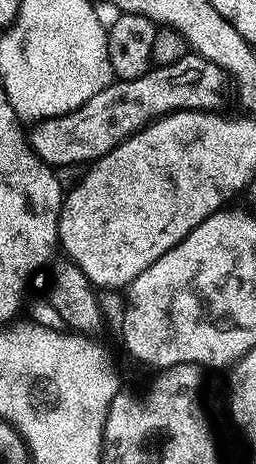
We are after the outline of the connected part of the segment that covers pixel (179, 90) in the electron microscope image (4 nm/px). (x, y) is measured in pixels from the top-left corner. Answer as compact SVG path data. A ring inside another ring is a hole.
M190 54L179 58L179 62L150 67L149 71L134 80L114 79L103 90L99 90L95 98L87 98L87 102L83 102L83 106L79 106L73 112L36 121L27 132L29 145L32 146L34 154L54 170L69 168L72 164L88 165L115 150L115 146L123 143L128 136L134 136L146 124L152 124L154 120L163 116L170 116L173 112L216 109L224 84L227 84L227 77L219 66L215 66L207 58Z

